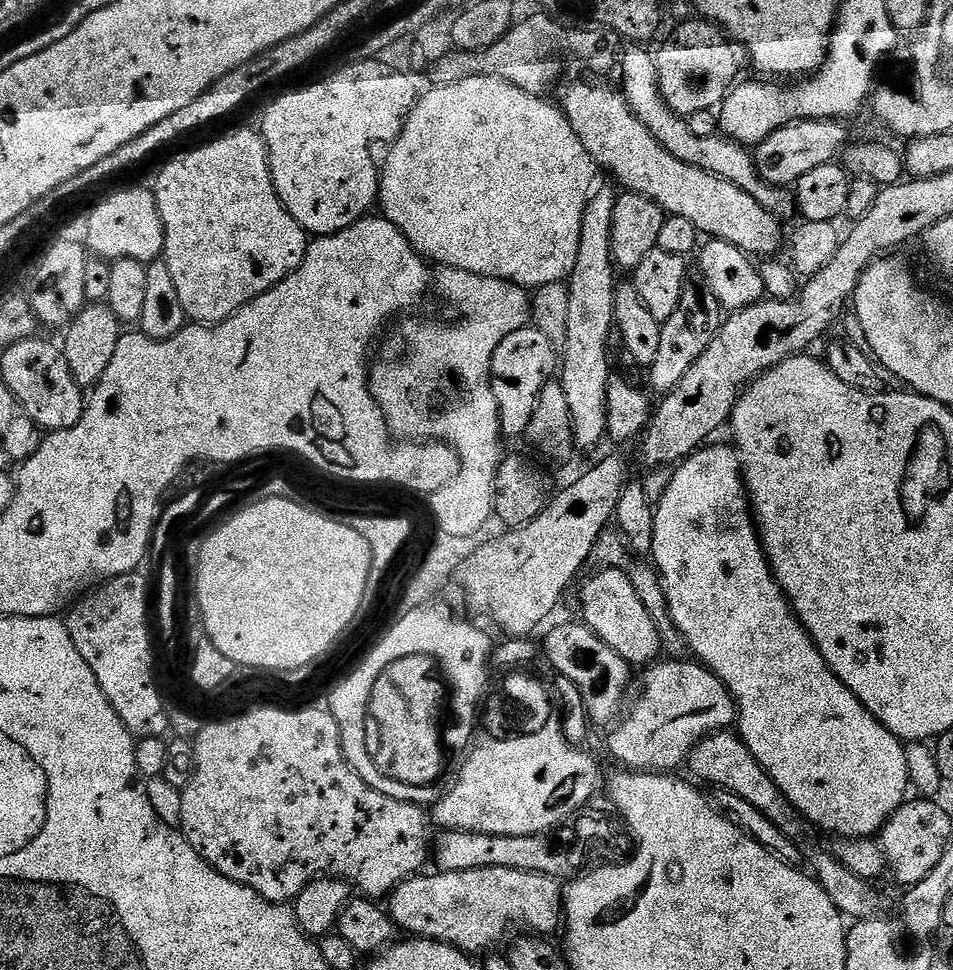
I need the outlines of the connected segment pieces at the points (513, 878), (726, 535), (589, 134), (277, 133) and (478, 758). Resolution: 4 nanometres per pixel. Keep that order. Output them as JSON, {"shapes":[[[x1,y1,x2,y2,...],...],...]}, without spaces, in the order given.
{"shapes":[[[479,868,478,870,466,870,465,872,442,872,439,870,433,871,433,876,428,876,429,874,417,874,415,876,411,876,409,880,404,880,402,883,400,883,397,888,394,889,392,893,387,897,386,900,386,911,389,916,392,917,392,923,396,925,397,929,401,933,407,934,409,937,412,938,423,938,425,940,437,940,438,942,442,942,443,944,452,944,454,947,460,949,461,952,465,954,473,954,472,952,484,952,487,953,489,950,487,948,492,948,495,946,495,944,500,944,504,940,504,935,507,934,508,931,511,930,511,928,520,928,516,930,523,930,525,933,528,934,552,934,548,932,556,932,559,933,562,928,562,888,559,883,553,877,551,876,543,876,542,874,534,874,533,872,523,872,522,870,508,870,506,868]],[[700,446,691,455,680,461,675,471,669,475,667,486,663,492,659,493,660,505,654,509,654,546,650,553,650,560,654,565,656,575,660,577,660,589,664,592,668,603,668,613,672,624,687,642,689,653,704,667,709,668,732,691,732,696,736,700,740,739,750,750,750,754,754,754,754,758,758,758,758,762,766,770,766,774,776,783,778,790,782,790,782,794,791,802,792,807,797,812,801,812,809,824,820,830,825,828,828,832,837,832,835,834,837,837,875,837,883,828,884,823,904,805,906,797,909,795,907,792,910,792,908,754,905,745,894,733,886,730,886,726,882,726,882,722,878,722,878,718,874,718,874,714,870,714,870,710,866,710,864,703,832,673,830,666,822,658,818,646,812,641,812,635,804,629,804,625,792,611,792,606,780,588,780,583,772,575,772,568,768,564,768,555,764,553,764,546,760,542,760,533,748,503,748,492,744,488,744,477,740,470,740,457,736,455,735,447,712,447]],[[572,84,565,90,562,101,566,118,570,126,574,126,574,134,582,138,582,146,586,146,596,165,601,169,609,168,616,175,621,189,650,198,667,215,686,218,686,222,696,227,697,233,713,240,730,242,753,258,775,257,780,248,781,221,762,206,758,206,758,202,754,202,754,198,750,198,746,190,674,158,674,154,667,152,658,142,658,138,654,138,654,134,650,134,650,130,632,113,623,91,613,88,607,88,604,84]],[[376,60,352,62,349,68,309,88,300,88,297,92,278,97,264,112,262,135,268,148,270,174,276,193,309,237,333,236,335,232,346,230,365,219,377,207,382,168,372,157,372,147,375,144,391,145,404,129,404,123,418,99,416,84,406,73,395,72,380,63]],[[556,718,548,720,546,726,542,726,542,730,538,730,534,734,510,736,507,740,487,742,488,744,482,745,481,748,473,747,459,765,459,767,461,766,460,777,457,778,456,785,453,788,451,785,445,791,444,797,431,805,431,823,437,829,449,832,481,832,491,836,525,836,526,834,550,832,559,824,573,819,581,810,587,809,584,807,591,802,592,795,599,788,601,791,602,788,600,768,590,753,575,748,564,737,558,720]]]}

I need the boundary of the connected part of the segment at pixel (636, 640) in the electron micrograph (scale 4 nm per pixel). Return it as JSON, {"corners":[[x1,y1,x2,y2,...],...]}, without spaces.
{"corners":[[604,566,601,572,594,573,580,592,580,608,584,611,583,623,630,666,647,666,661,655,654,618,650,618,650,610,642,606,642,598,638,598,638,590,634,590,634,582,623,567]]}

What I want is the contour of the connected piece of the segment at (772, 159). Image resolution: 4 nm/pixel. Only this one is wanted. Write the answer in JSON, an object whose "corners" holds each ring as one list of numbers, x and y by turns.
{"corners":[[797,120,770,134,760,144,755,145,756,169,767,184,775,188,794,186,802,174,810,174,814,166,831,164,843,153,850,137,843,123,835,120]]}

